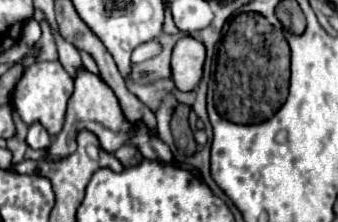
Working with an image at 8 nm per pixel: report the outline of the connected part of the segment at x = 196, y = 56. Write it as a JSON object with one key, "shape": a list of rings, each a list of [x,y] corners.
{"shape":[[[185,35],[175,43],[171,71],[179,91],[191,91],[197,87],[203,63],[205,63],[205,45],[199,39]]]}

